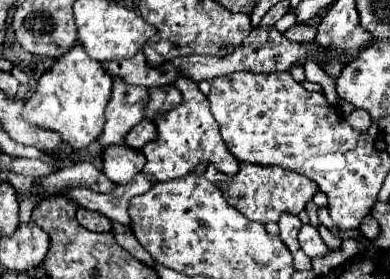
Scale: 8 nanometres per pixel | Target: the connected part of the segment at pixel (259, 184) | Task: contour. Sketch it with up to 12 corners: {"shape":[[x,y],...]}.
{"shape":[[240,163],[234,179],[208,167],[230,205],[258,223],[300,213],[318,191],[306,175]]}

